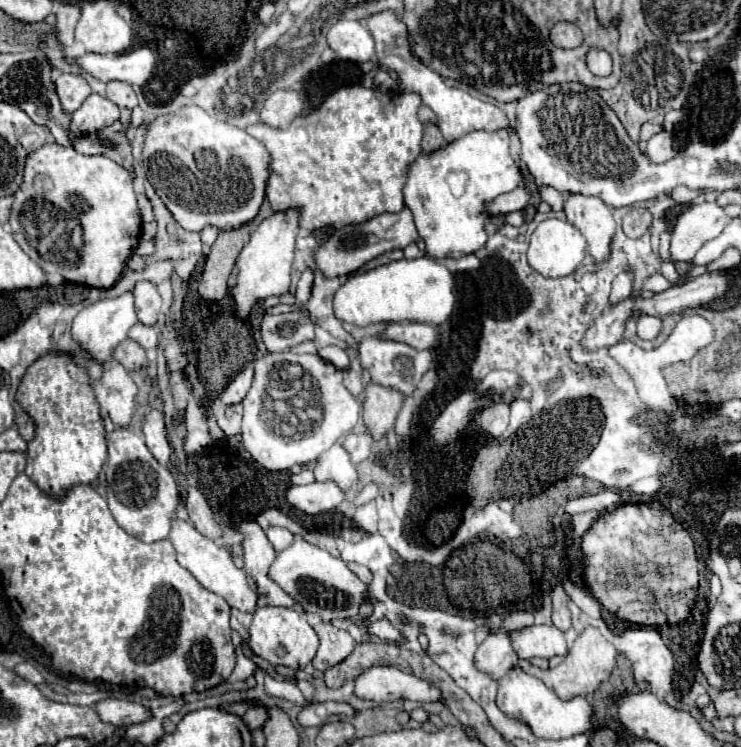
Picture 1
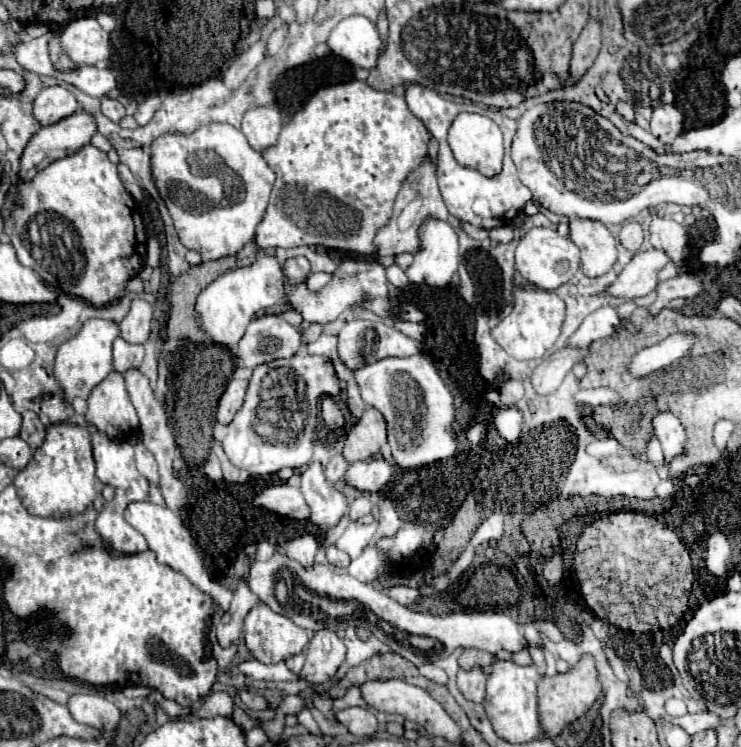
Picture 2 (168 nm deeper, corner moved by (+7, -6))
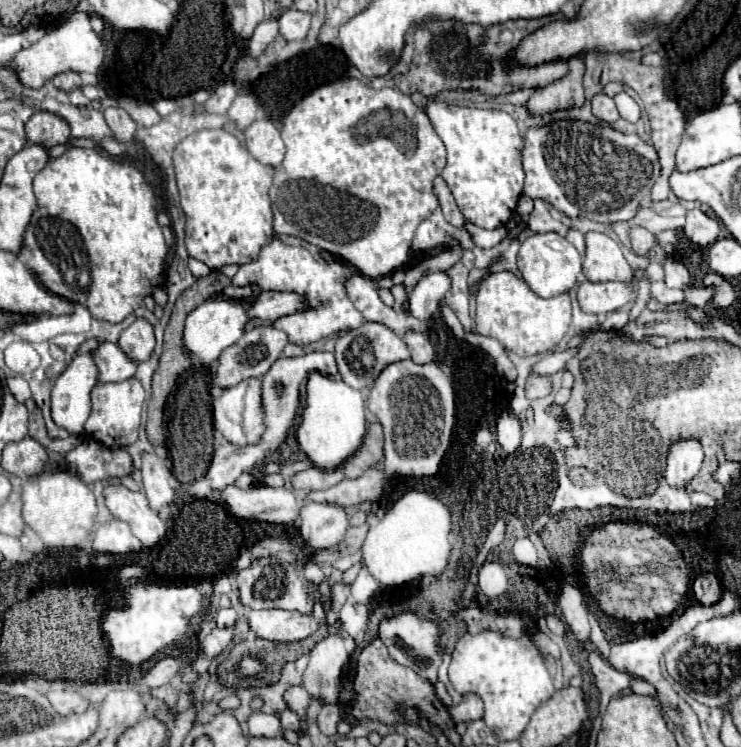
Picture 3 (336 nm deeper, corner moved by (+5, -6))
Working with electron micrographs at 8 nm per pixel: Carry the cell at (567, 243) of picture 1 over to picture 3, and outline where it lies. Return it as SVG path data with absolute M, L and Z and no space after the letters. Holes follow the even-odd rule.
M536 233L522 243L520 253L518 253L518 269L522 273L522 279L528 283L528 287L536 295L548 299L548 297L568 293L572 287L576 287L578 277L582 273L582 257L574 249L574 245L568 243L562 235Z

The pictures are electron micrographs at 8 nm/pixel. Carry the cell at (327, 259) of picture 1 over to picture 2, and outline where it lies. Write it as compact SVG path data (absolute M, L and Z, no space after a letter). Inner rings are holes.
M426 157L404 181L402 191L396 197L394 203L394 211L390 221L378 229L376 237L374 237L374 259L380 261L384 267L392 265L394 259L402 253L416 253L418 251L418 229L422 225L422 221L426 217L438 217L438 219L448 219L451 223L452 215L448 213L442 195L440 195L440 187L438 187L438 173L436 173L436 161L432 161L430 157Z

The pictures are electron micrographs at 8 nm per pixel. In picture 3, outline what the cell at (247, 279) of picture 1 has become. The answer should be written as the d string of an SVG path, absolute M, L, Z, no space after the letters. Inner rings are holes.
M230 285L230 287L226 287L222 293L228 295L230 299L226 299L226 301L208 299L206 303L198 305L198 307L186 317L186 327L184 327L184 345L182 345L184 353L188 353L190 357L196 357L196 359L200 361L200 365L206 367L208 370L216 363L218 355L220 355L226 347L234 345L234 343L242 337L244 325L246 325L246 321L248 321L246 305L248 305L250 301L254 301L260 291L254 289L254 287L234 287L234 285Z

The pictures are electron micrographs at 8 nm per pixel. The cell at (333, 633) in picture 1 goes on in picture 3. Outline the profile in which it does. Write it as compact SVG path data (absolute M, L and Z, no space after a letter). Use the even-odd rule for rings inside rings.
M328 635L310 651L310 663L304 673L304 687L316 701L320 701L320 705L338 701L340 673L348 657L350 655L340 635Z

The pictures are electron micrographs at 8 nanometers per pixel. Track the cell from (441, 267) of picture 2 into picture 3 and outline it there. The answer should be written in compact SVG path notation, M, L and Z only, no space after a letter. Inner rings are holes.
M430 273L426 275L410 295L410 313L416 319L430 319L438 307L440 299L444 299L450 289L450 279L446 273Z

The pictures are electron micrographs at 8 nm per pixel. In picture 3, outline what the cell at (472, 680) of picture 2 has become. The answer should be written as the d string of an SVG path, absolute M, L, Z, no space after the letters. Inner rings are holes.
M464 695L460 703L450 705L446 709L448 709L448 713L450 713L450 717L452 717L454 723L460 723L460 721L468 723L468 721L482 719L482 713L484 713L482 701L478 699L478 695Z

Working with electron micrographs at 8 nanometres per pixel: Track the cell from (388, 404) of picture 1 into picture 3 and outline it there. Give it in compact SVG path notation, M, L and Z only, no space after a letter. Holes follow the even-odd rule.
M372 423L368 427L368 433L364 437L362 447L342 465L342 471L348 479L356 479L360 477L366 469L374 467L378 461L384 459L384 439L382 439L382 425L380 423Z

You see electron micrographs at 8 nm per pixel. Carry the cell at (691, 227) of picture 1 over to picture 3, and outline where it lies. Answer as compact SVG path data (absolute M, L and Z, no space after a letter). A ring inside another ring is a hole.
M636 281L632 283L592 283L578 285L578 305L584 313L610 313L636 299Z

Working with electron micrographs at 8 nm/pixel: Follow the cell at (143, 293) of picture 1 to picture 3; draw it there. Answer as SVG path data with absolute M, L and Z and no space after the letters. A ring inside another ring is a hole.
M136 319L118 339L118 347L126 353L128 359L142 363L148 361L154 351L154 329L148 321Z

